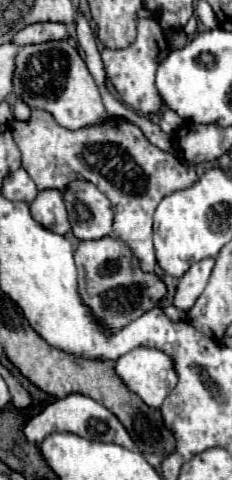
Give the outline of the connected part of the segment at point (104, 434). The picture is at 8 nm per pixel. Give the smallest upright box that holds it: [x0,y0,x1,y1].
[24,394,134,450]

